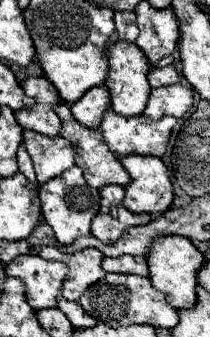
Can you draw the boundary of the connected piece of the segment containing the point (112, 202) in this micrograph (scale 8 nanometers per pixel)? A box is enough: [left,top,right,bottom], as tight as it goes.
[93,185,151,245]

